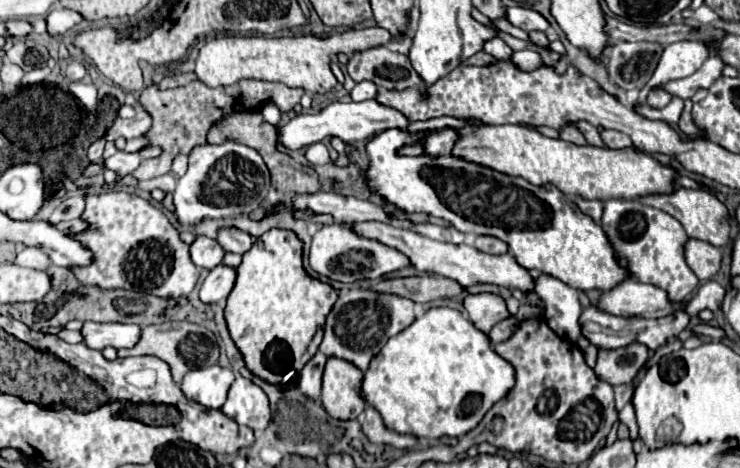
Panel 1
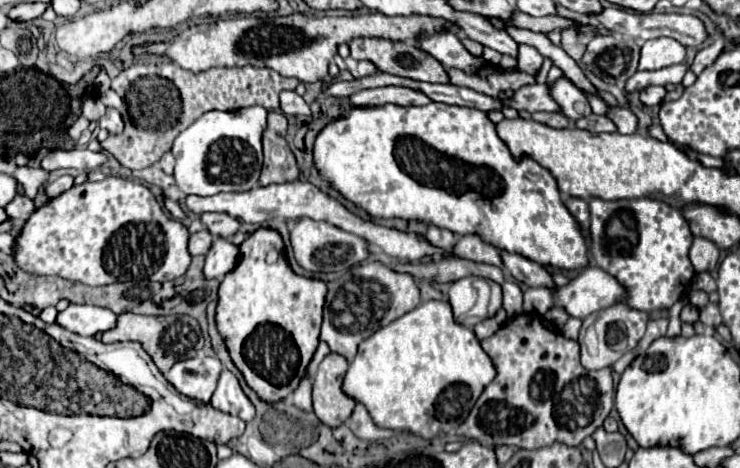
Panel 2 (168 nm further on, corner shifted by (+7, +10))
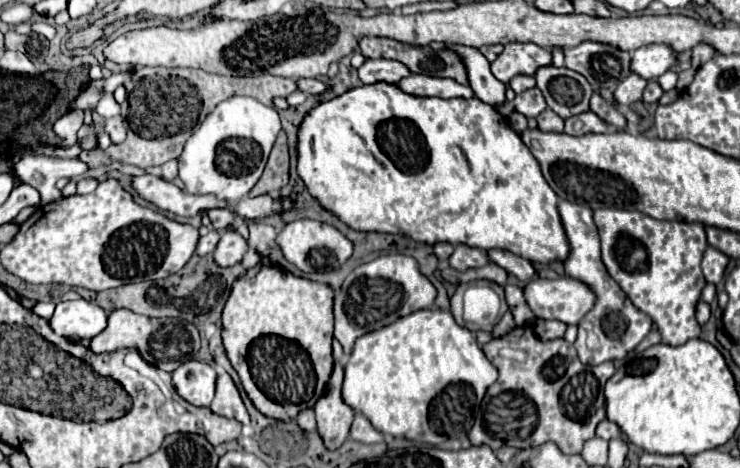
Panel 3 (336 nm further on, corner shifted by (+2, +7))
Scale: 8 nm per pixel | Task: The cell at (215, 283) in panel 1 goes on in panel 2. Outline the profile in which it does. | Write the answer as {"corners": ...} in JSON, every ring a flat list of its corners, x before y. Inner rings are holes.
{"corners":[[217,238,205,258,205,268,203,268,205,276,223,278,227,272,235,268,237,256,239,256,239,246,235,246,225,238]]}

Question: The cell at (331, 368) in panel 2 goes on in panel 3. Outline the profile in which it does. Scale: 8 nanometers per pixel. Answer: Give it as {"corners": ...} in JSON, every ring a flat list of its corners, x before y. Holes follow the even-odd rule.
{"corners":[[260,257,258,265,234,281,222,311,226,355,256,409,286,421,318,401,314,407,318,433,328,449,346,441,354,419,354,409,344,403,340,393,344,367,334,363,332,369,332,299,334,293,328,285,294,277,272,265,270,257]]}

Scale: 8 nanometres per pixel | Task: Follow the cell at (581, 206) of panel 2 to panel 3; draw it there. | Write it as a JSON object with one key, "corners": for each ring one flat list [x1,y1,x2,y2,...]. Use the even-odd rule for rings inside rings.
{"corners":[[560,201,558,211,560,211,560,217,562,217,562,225,566,229,566,237,568,237,570,247,572,247,568,259,564,261,566,275,574,277,578,281,584,281,598,295,594,309,584,317,584,321,594,323,594,333,598,337,598,349,588,349,586,329,584,329,584,323,580,323,578,325,580,327,578,329,578,339,574,341,578,357,584,365,600,365,604,361,624,359,650,333,652,319,646,313,642,313,640,309,636,309,630,303,630,299,626,297,626,293,618,287,618,283,614,279,610,279,610,275,606,273,606,267,600,259,600,239,598,239,598,229,594,227,594,221,592,221,592,209,586,207,586,205,570,203,570,201]]}

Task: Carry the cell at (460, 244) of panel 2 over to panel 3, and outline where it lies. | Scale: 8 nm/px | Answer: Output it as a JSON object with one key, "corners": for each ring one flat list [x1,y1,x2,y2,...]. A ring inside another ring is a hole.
{"corners":[[456,245,456,251,450,255,450,265,458,271,466,271,470,267,484,267,488,263,488,253,484,249]]}

